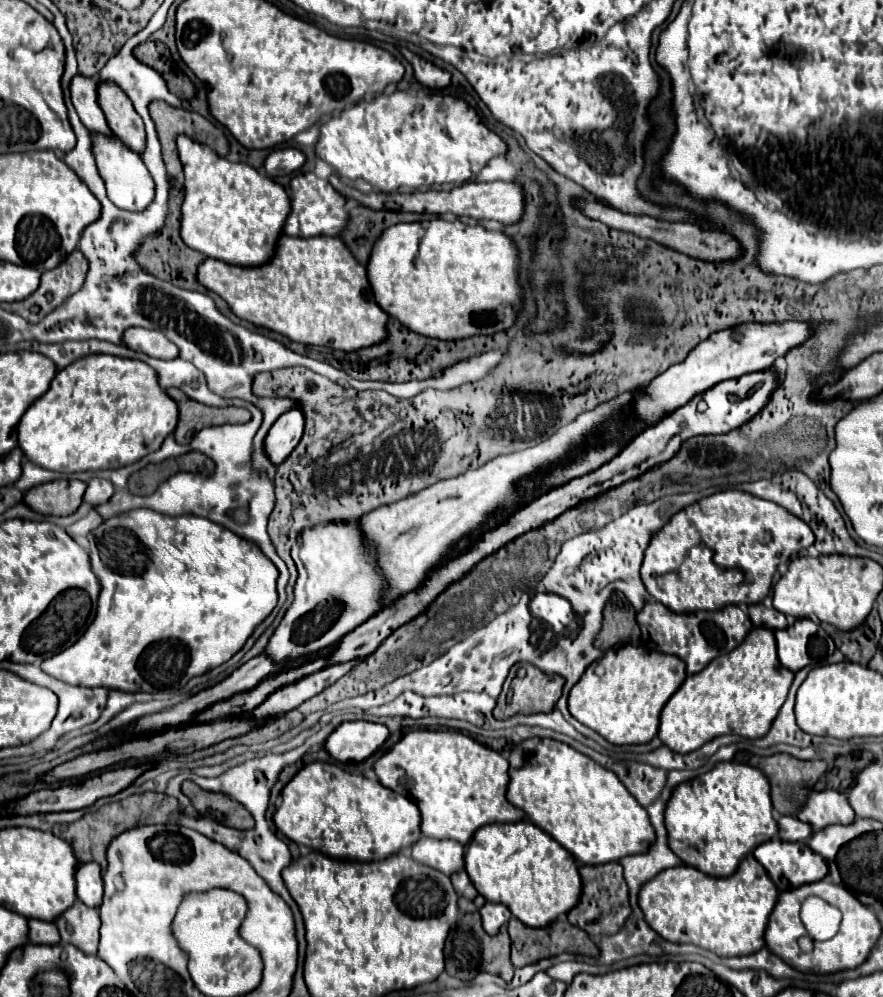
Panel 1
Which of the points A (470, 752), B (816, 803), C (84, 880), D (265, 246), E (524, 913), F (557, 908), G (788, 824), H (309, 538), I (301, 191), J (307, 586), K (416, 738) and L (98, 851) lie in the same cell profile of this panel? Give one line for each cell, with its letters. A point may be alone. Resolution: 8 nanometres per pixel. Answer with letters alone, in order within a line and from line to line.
A K
B
C
D
E F
G
H J
I
L

